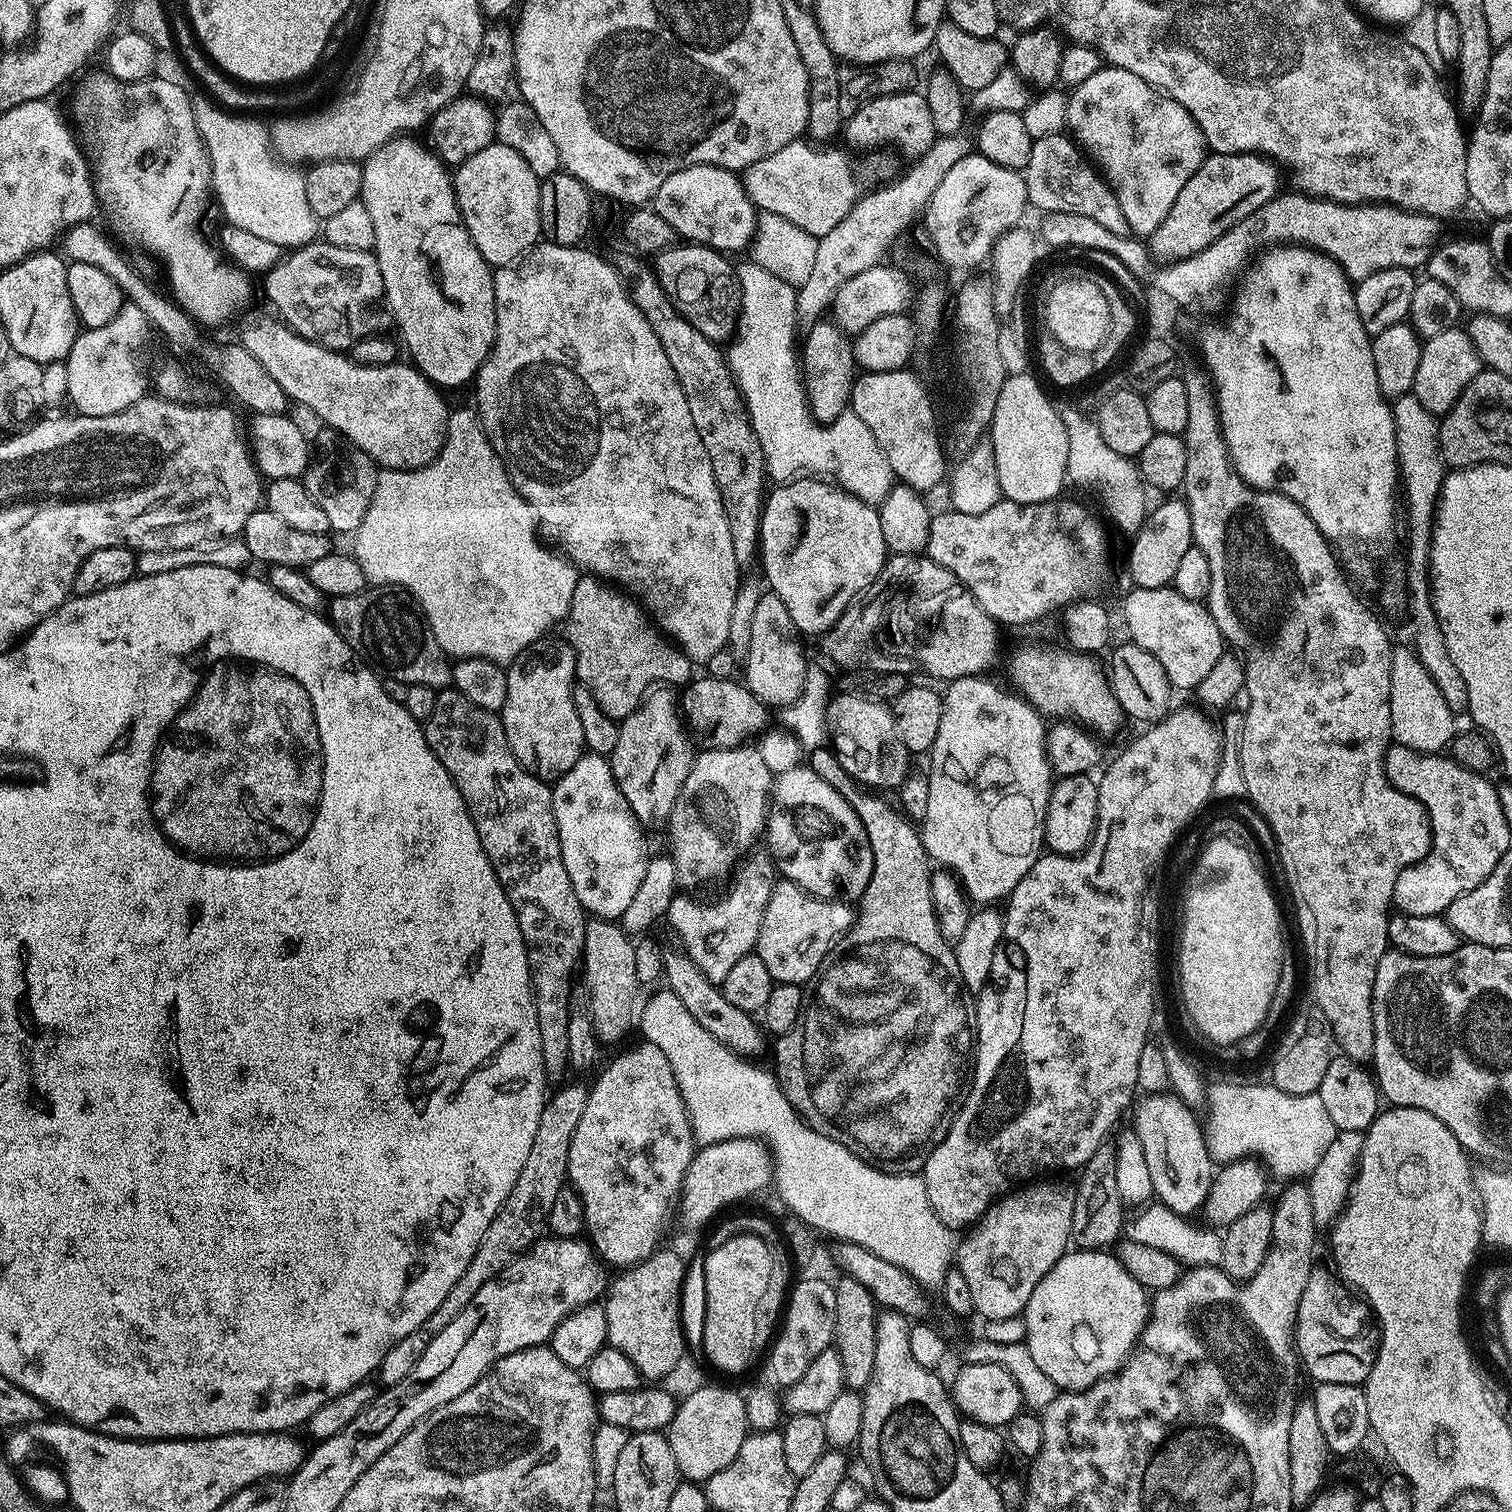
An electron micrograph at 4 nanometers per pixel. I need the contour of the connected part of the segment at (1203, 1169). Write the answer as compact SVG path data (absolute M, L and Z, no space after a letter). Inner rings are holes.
M1148 1094L1143 1099L1134 1108L1134 1130L1146 1153L1146 1166L1150 1169L1155 1199L1174 1210L1174 1214L1191 1217L1191 1212L1199 1213L1208 1200L1214 1175L1214 1161L1208 1152L1208 1141L1201 1121L1199 1124L1197 1113L1175 1094Z

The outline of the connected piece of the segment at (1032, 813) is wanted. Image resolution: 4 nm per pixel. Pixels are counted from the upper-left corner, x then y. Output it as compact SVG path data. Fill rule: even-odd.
M963 676L951 681L952 689L943 693L944 720L938 725L938 738L930 753L932 765L926 771L930 806L922 821L929 861L940 863L941 869L955 877L967 899L977 900L980 906L992 906L999 896L1011 896L1016 882L1042 854L1042 825L1050 791L1048 746L1042 742L1040 713L1023 696L1007 696L1002 689L992 688L986 677Z

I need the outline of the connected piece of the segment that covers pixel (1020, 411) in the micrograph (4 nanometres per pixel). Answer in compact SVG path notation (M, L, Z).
M1032 374L1021 376L1009 375L1002 392L998 397L998 406L994 406L994 418L988 431L995 458L995 470L998 472L1001 495L1010 501L1019 504L1038 504L1042 501L1057 499L1067 476L1067 435L1066 428L1062 426L1060 409L1046 393L1040 389L1038 381Z

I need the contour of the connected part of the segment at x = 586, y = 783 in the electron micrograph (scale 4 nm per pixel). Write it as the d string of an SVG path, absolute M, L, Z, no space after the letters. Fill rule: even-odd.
M585 751L578 762L574 762L574 766L570 766L570 770L566 770L566 774L562 774L551 785L551 789L554 818L560 831L562 862L566 866L566 874L570 874L570 886L574 886L578 902L585 913L595 914L605 920L619 921L626 906L634 902L634 894L638 894L638 885L646 875L650 851L648 852L648 840L644 837L647 836L645 829L640 827L634 810L630 810L630 802L626 802L612 773L609 757Z

